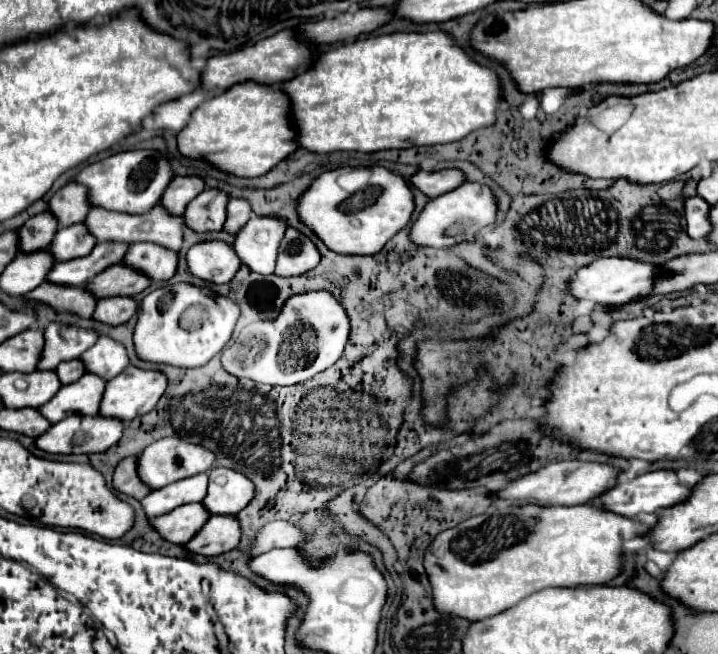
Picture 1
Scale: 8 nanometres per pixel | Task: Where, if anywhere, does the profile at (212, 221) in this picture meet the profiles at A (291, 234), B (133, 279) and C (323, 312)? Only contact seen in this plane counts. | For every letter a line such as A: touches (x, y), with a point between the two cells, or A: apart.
A: apart
B: apart
C: apart

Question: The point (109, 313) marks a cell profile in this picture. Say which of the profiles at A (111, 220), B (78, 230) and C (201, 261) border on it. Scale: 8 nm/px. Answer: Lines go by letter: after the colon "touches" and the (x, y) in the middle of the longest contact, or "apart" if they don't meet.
A: apart
B: apart
C: apart

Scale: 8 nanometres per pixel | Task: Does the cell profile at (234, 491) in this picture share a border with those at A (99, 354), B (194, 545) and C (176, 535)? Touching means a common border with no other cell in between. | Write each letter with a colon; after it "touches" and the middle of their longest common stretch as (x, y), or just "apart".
A: apart
B: touches (223, 514)
C: touches (205, 508)

